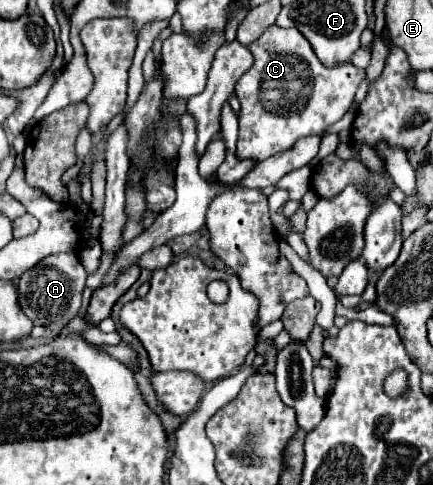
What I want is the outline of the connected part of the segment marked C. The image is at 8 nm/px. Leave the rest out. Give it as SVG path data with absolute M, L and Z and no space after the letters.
M270 26L250 46L254 66L238 80L236 96L240 100L238 158L266 160L278 150L290 150L302 136L324 136L354 102L354 94L366 72L346 62L334 68L324 66L314 54L310 42L296 28Z

